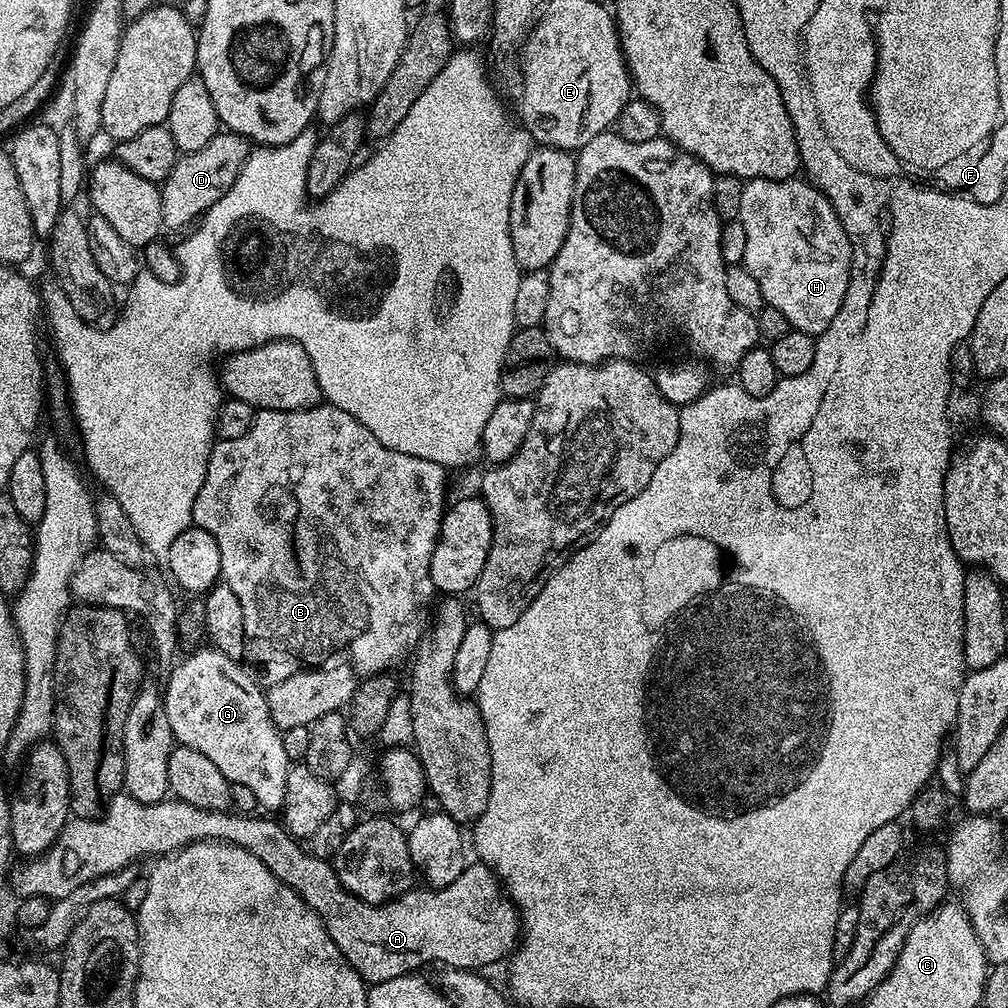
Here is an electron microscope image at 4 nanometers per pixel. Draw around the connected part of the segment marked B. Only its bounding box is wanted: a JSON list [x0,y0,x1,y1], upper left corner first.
[238,512,372,686]

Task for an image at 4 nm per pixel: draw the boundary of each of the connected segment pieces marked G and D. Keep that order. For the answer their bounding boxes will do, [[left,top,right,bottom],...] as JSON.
[[162,646,290,809],[159,130,249,229]]

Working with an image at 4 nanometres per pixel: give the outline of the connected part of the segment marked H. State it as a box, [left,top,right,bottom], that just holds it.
[740,178,852,336]

